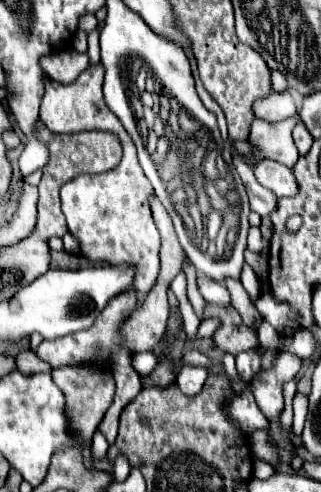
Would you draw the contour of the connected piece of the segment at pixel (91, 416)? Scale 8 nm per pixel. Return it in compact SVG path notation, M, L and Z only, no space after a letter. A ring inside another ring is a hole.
M62 366L52 370L52 378L60 386L60 390L68 396L68 412L72 412L72 420L76 420L76 432L84 436L84 440L92 440L94 430L104 418L106 410L114 400L114 376L104 366Z

